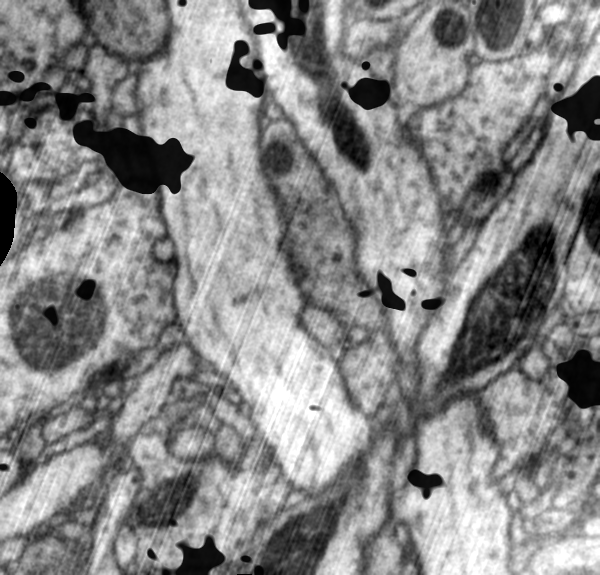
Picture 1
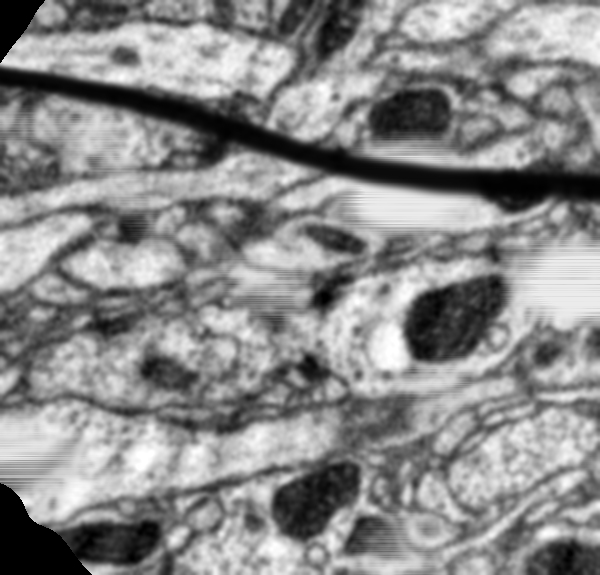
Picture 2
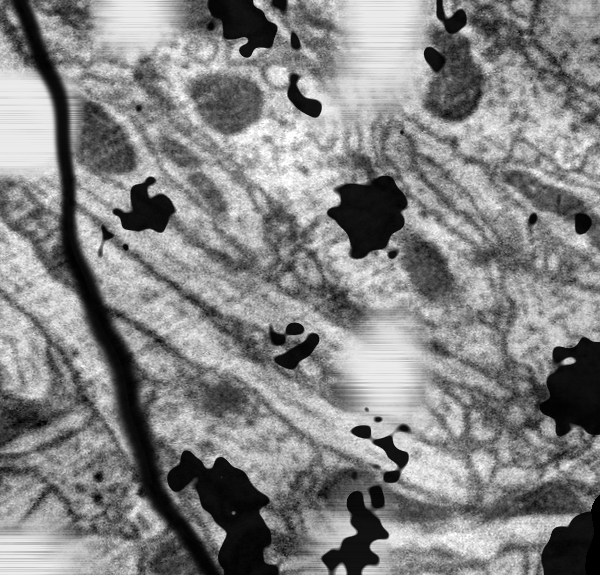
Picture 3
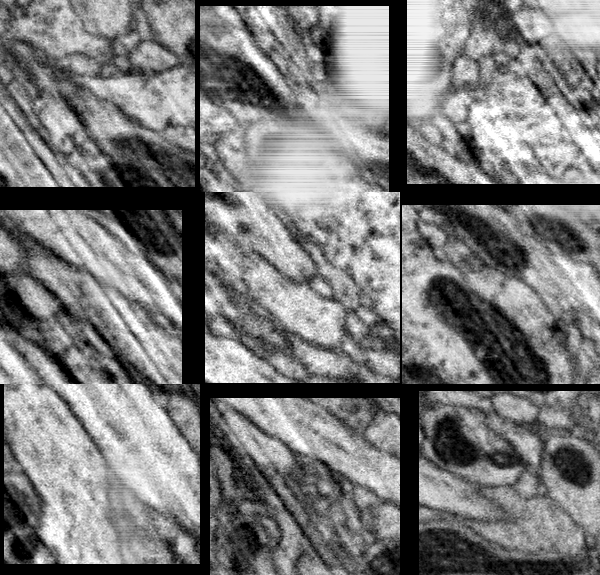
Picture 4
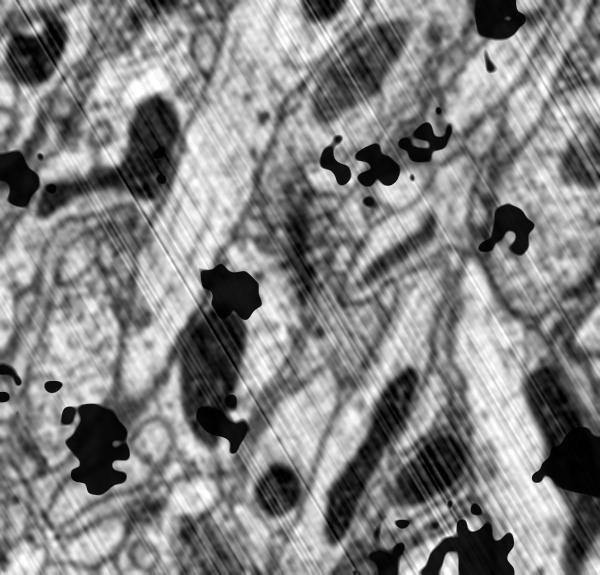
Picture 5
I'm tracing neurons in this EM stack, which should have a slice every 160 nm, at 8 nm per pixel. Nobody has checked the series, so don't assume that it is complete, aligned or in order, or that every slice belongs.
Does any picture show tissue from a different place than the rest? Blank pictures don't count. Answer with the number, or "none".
none

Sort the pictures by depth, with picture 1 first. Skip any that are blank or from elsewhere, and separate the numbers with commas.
1, 5, 2, 3, 4

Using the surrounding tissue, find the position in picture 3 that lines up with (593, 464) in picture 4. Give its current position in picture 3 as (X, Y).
(511, 412)

